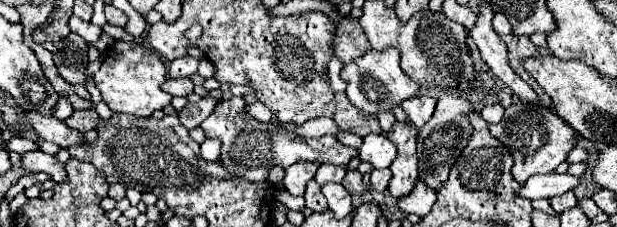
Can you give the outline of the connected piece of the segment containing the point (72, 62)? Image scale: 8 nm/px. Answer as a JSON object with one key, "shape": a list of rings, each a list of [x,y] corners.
{"shape":[[[75,33],[55,43],[53,63],[57,65],[61,77],[71,85],[87,83],[87,43]]]}

